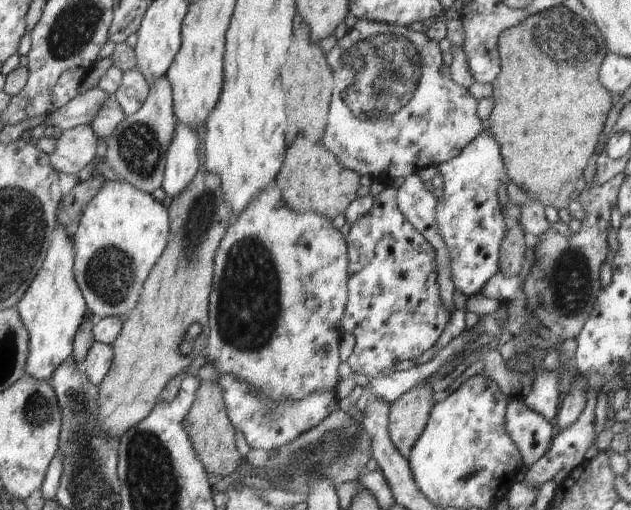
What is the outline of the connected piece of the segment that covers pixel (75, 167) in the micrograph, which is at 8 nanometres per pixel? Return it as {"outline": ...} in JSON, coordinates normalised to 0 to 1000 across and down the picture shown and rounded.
{"outline":[[[130,243],[100,255],[86,298],[78,304],[79,324],[90,335],[120,343],[160,296],[155,267],[143,245]]]}

